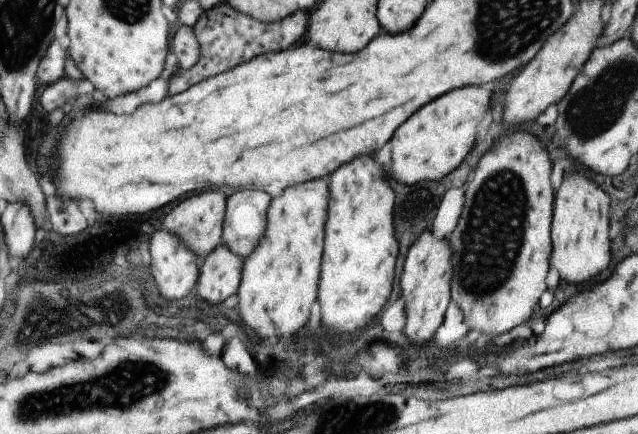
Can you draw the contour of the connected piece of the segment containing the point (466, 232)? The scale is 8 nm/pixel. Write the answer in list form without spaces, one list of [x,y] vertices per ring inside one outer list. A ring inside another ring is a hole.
[[[507,132],[479,158],[471,182],[465,190],[465,204],[459,222],[449,234],[451,238],[451,294],[463,310],[465,326],[495,336],[521,324],[533,310],[539,294],[545,290],[547,260],[551,254],[549,222],[551,222],[551,186],[549,186],[549,156],[539,138],[531,132]]]

